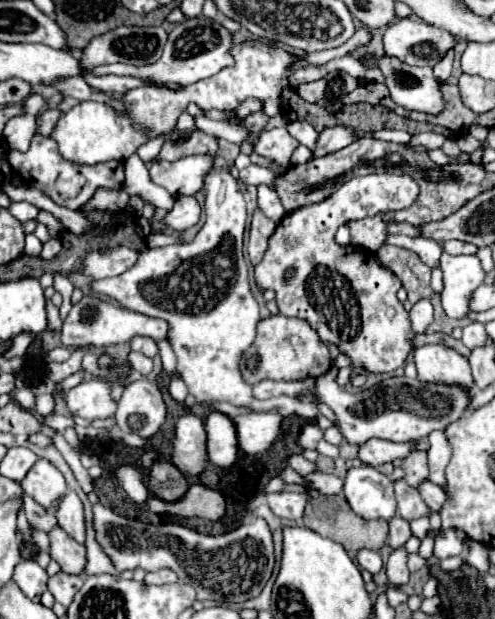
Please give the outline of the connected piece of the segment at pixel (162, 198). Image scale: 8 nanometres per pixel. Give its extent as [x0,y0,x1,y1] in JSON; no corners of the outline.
[123,156,175,212]

